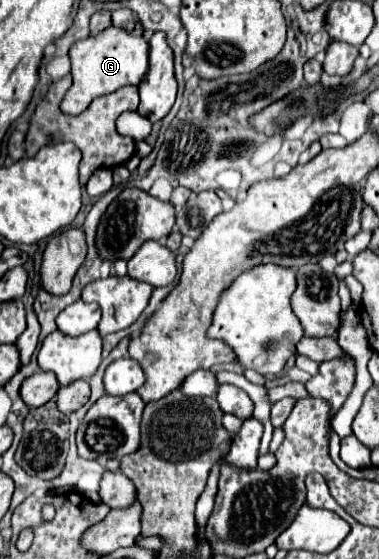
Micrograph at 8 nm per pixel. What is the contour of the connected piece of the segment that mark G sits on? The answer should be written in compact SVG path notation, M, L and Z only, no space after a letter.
M108 27L100 31L96 37L88 37L84 41L76 41L70 47L72 61L72 87L64 95L60 109L68 115L80 115L92 99L112 93L124 85L138 85L148 71L148 41L142 35L128 33L118 27Z

